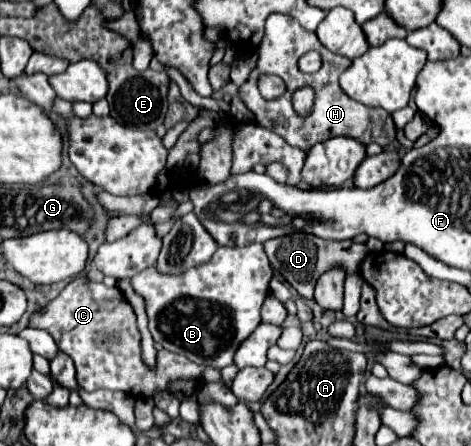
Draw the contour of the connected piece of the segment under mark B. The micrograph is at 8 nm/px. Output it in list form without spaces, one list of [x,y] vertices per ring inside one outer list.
[[[249,244],[245,248],[221,246],[207,264],[179,276],[161,274],[157,266],[149,266],[131,278],[131,286],[145,300],[149,332],[155,342],[199,366],[223,368],[233,364],[237,346],[261,324],[259,310],[269,294],[271,276],[263,244]]]

